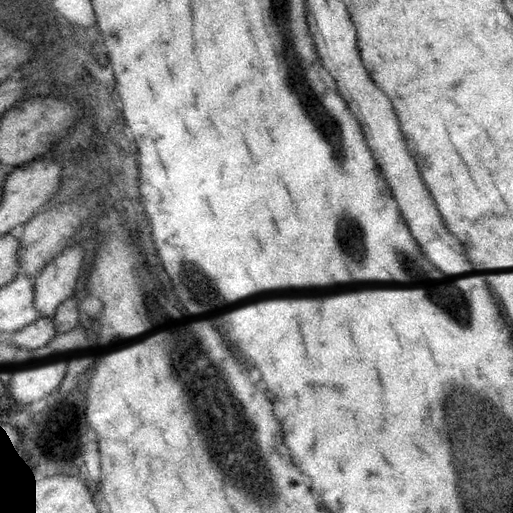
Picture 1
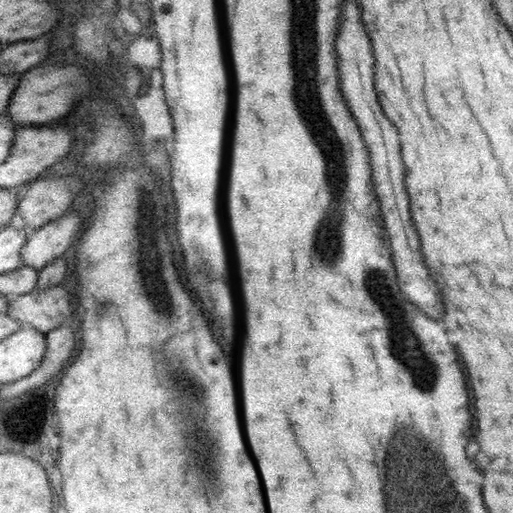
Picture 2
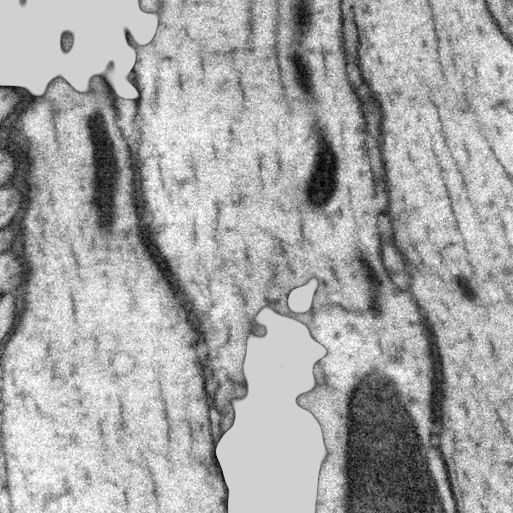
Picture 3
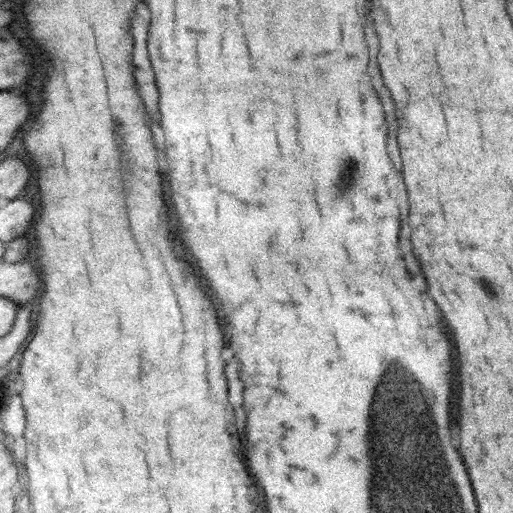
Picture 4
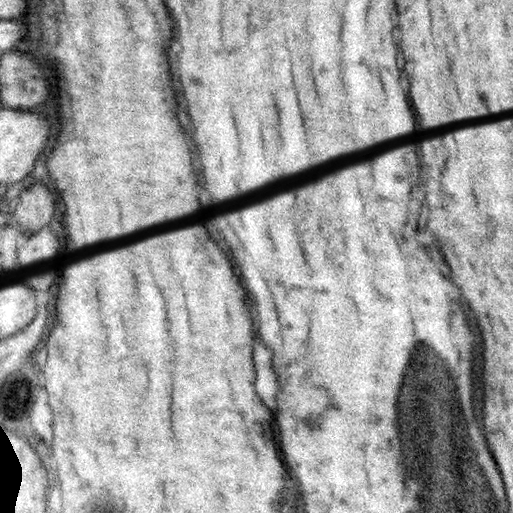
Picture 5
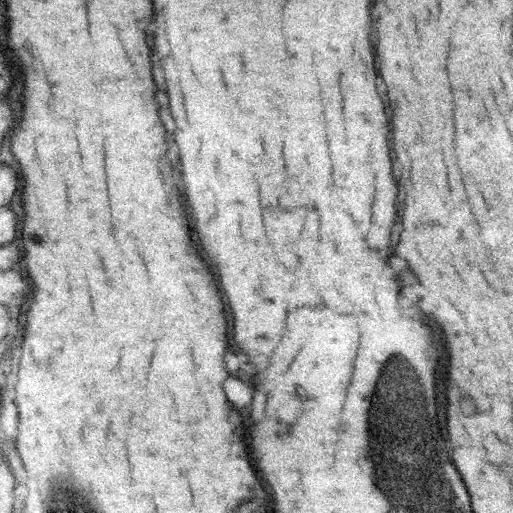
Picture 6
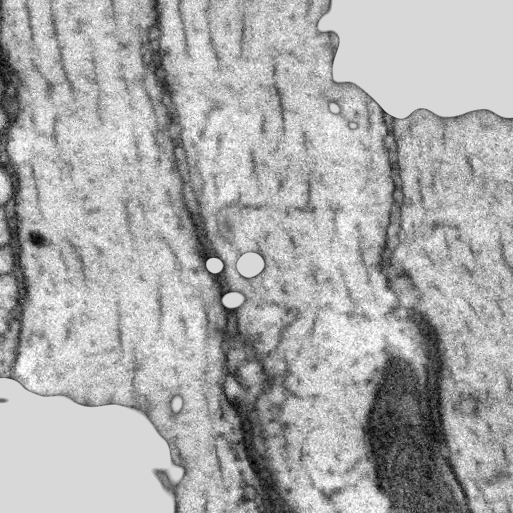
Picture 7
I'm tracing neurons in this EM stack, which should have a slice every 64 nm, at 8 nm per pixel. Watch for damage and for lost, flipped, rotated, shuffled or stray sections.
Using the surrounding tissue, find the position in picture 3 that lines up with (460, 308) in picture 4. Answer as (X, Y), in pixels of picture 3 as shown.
(437, 307)

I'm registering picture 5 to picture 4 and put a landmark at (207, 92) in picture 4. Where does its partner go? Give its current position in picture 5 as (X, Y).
(237, 115)

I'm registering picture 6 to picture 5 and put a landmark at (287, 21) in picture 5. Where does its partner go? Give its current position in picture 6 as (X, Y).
(261, 7)

